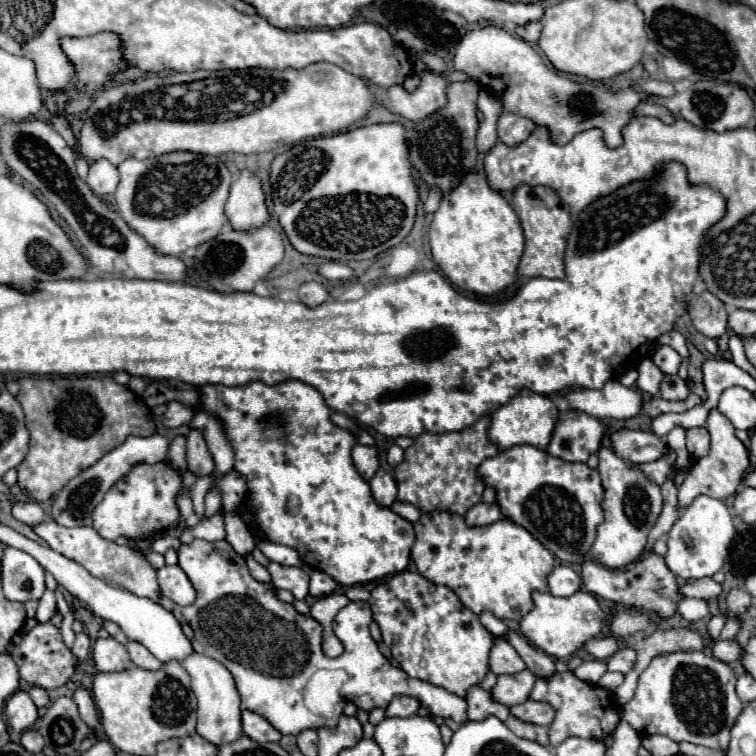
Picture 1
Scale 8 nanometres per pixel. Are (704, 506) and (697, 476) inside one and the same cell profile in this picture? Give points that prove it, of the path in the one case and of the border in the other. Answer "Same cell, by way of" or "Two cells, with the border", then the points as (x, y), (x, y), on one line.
Two cells, with the border (681, 510), (688, 508), (688, 505), (691, 505), (696, 497), (702, 495), (728, 501)

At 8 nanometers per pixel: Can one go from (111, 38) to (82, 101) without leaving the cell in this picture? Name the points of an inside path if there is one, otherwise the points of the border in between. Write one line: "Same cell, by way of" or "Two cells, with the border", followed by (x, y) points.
Same cell, by way of (91, 57), (88, 92)

